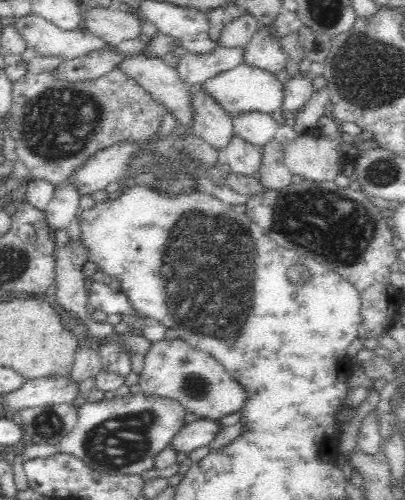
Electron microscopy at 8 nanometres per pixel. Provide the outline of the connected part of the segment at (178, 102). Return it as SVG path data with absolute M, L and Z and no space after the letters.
M163 58L134 59L119 64L131 77L135 77L153 96L167 105L167 109L175 110L175 117L183 125L190 124L188 109L189 83L183 82L177 67L167 65Z

